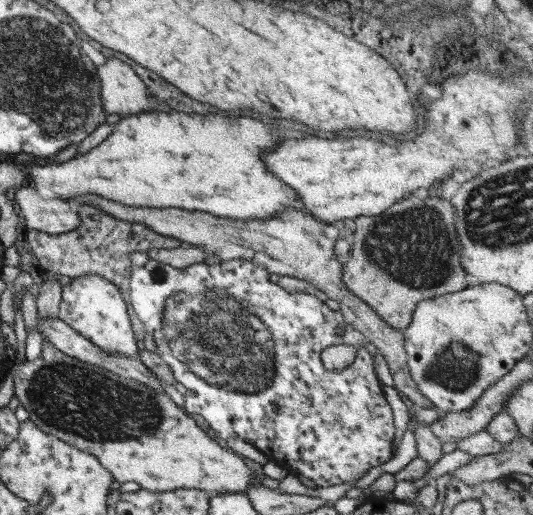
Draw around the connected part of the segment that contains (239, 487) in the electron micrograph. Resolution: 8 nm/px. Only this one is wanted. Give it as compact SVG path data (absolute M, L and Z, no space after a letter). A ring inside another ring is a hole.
M42 334L42 337L44 338L43 342L46 344L46 349L43 349L41 355L37 359L30 360L29 362L26 360L26 362L18 364L14 362L12 364L13 371L11 373L13 376L15 396L21 402L21 406L27 410L29 419L34 421L34 424L37 424L37 427L42 429L42 432L45 432L50 436L56 436L58 437L58 440L64 440L74 448L87 451L92 454L92 456L96 456L100 461L100 464L102 464L108 472L111 472L111 475L116 482L136 482L136 484L139 484L142 489L148 490L148 492L158 493L178 490L179 488L188 488L206 491L209 494L233 492L245 494L247 488L252 483L261 483L260 479L256 478L256 475L254 475L254 471L244 463L244 460L238 453L234 453L233 451L230 451L230 449L224 449L224 447L218 445L218 443L208 436L196 421L194 421L192 417L189 417L187 412L180 409L167 394L156 392L153 388L150 388L141 382L136 382L131 378L118 376L117 374L114 374L114 372L106 370L101 366L97 367L94 364L82 362L73 356L68 356L65 352L58 350L49 340L47 340L45 334Z

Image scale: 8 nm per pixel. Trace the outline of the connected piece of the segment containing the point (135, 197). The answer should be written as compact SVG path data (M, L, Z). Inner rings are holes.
M155 109L137 115L124 116L120 121L114 125L114 130L107 136L102 144L99 144L95 148L91 148L84 154L76 155L70 160L62 163L46 163L37 164L36 162L30 162L25 164L25 171L28 173L29 184L33 185L40 193L47 194L51 197L62 199L65 201L73 201L75 196L83 196L86 194L95 194L102 198L108 198L108 200L116 200L120 204L126 204L126 206L148 206L148 208L180 208L190 211L207 212L214 216L231 218L231 219L269 219L272 215L277 215L279 212L288 211L290 209L302 210L302 207L298 207L301 204L301 200L297 198L296 191L288 187L288 185L282 183L281 180L276 178L275 174L270 174L266 168L264 168L264 162L260 160L260 152L262 150L272 150L276 144L278 144L278 136L270 136L270 128L258 120L252 120L252 118L222 118L218 114L206 114L206 116L194 116L194 114L184 114L182 112L174 112L171 110L169 113L163 113Z

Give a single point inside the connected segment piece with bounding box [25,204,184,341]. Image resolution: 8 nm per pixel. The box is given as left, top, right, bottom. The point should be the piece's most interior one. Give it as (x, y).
(102, 244)

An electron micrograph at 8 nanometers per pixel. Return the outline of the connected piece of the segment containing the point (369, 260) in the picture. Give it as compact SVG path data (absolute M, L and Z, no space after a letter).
M408 194L382 214L355 218L350 257L342 264L342 282L396 330L408 328L421 300L458 292L473 283L460 262L452 206L437 195L419 198Z

